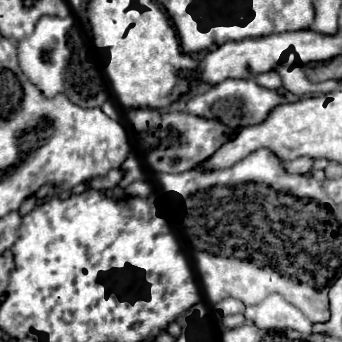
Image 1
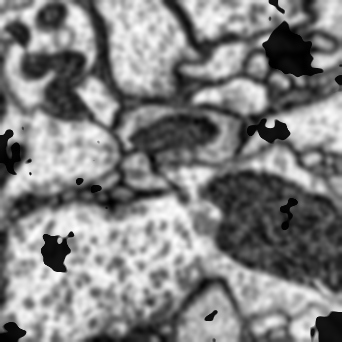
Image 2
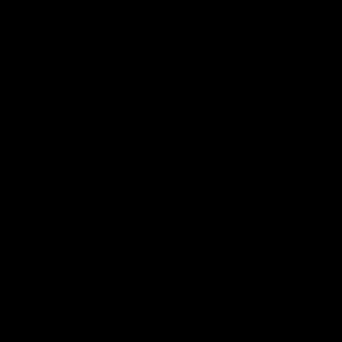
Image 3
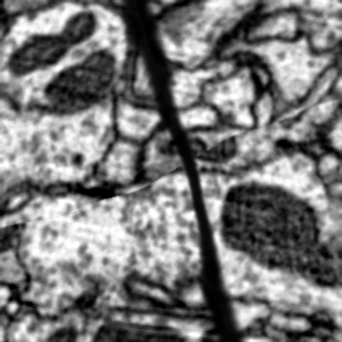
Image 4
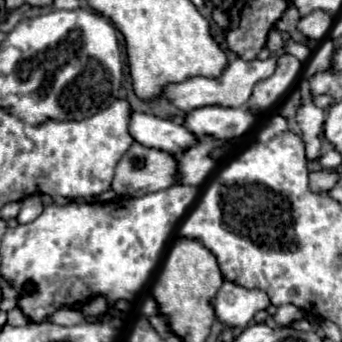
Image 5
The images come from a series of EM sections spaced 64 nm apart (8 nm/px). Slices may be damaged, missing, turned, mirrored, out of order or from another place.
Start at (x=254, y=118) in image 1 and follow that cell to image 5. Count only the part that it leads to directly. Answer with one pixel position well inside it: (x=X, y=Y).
(x=211, y=122)

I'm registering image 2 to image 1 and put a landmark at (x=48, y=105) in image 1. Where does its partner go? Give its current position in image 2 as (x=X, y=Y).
(x=28, y=113)

